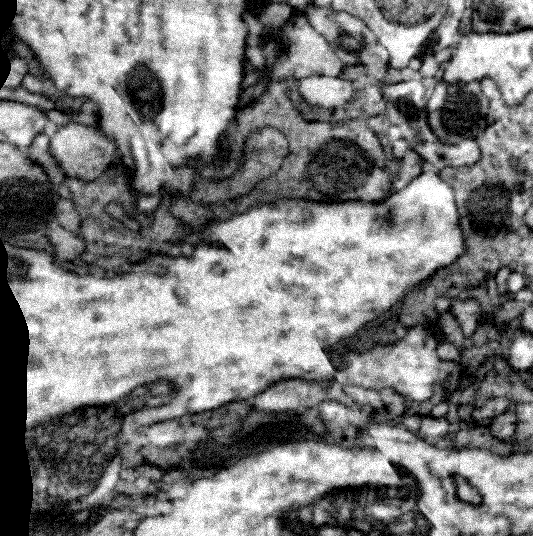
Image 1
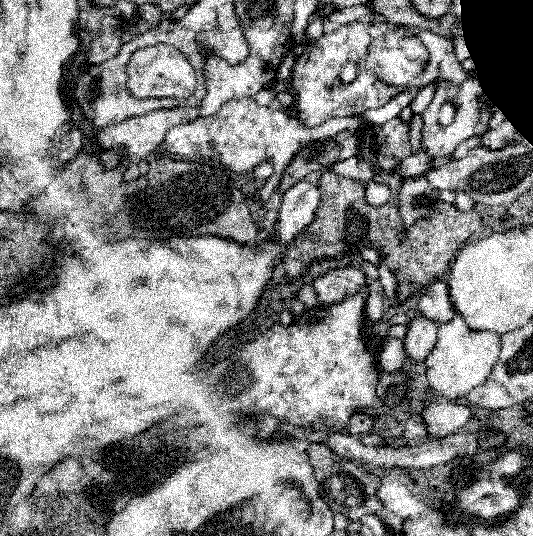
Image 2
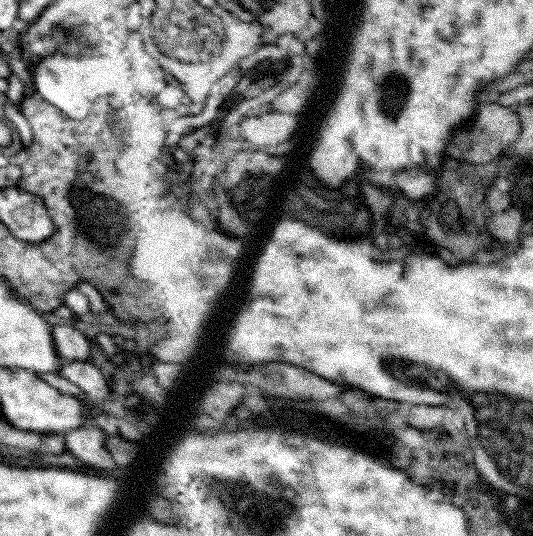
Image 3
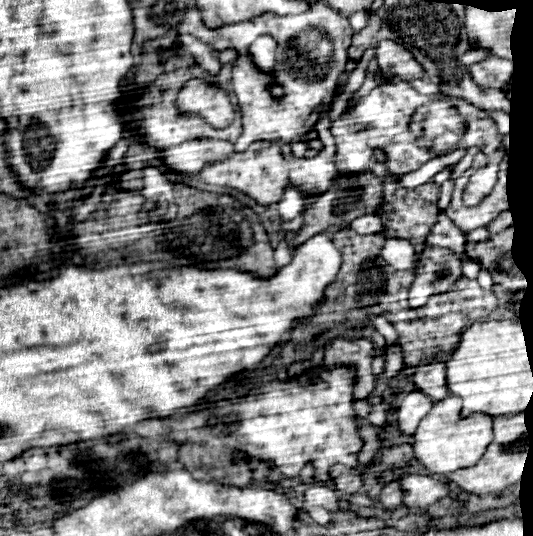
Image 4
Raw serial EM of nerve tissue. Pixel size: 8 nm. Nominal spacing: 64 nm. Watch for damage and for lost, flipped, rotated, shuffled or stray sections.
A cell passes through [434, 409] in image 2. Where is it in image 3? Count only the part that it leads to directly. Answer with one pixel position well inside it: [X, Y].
[86, 446]

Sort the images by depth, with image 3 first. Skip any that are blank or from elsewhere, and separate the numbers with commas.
3, 1, 4, 2

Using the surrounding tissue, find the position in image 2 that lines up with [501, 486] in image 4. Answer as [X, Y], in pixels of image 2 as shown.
[516, 404]

